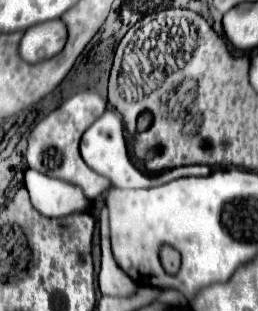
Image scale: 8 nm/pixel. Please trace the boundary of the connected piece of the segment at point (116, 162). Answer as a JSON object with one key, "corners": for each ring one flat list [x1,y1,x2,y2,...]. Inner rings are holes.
{"corners":[[108,108,84,132,80,141,80,154,84,158,84,162,94,172,106,176,112,182,112,186,116,186,116,188,150,188,150,186,158,186,158,184,164,184,164,182,172,182,174,178,182,178,182,176,208,176,212,172,212,168,208,168,208,166,184,166,184,168,174,168,174,170,162,172,160,176,146,176,146,174,142,174,140,170,134,168,134,164,128,158,122,118,120,118,120,114,114,108]]}

